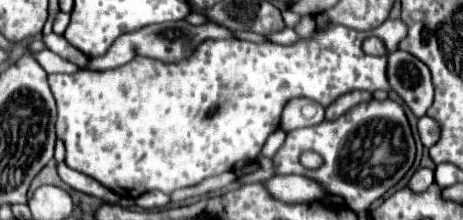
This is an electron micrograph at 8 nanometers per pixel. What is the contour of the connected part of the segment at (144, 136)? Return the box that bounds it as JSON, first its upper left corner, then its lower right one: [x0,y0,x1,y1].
[47,19,407,197]

